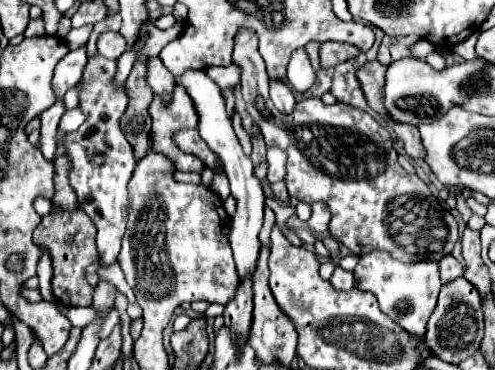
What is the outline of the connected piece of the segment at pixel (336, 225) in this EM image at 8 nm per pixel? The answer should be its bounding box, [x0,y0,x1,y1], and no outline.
[233,28,457,262]

